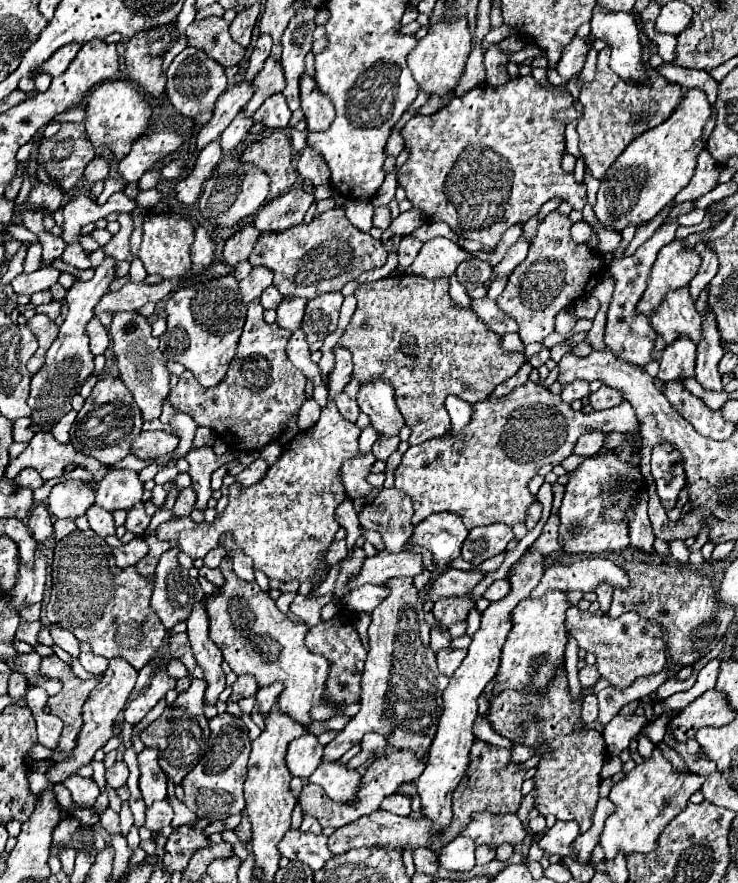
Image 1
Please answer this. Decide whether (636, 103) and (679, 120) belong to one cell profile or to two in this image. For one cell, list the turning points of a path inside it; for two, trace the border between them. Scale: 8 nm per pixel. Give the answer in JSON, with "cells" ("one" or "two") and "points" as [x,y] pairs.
{"cells":"two","points":[[620,156],[636,137],[645,133],[648,129],[657,127],[661,122],[666,121],[670,117],[680,104],[685,89]]}

